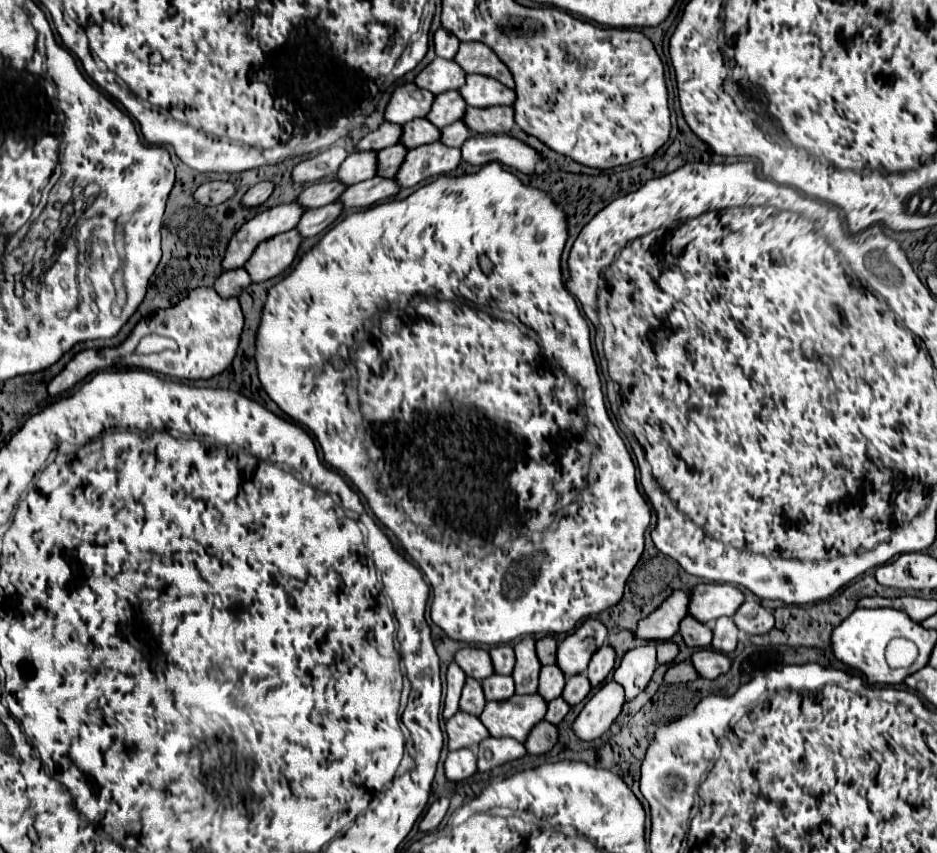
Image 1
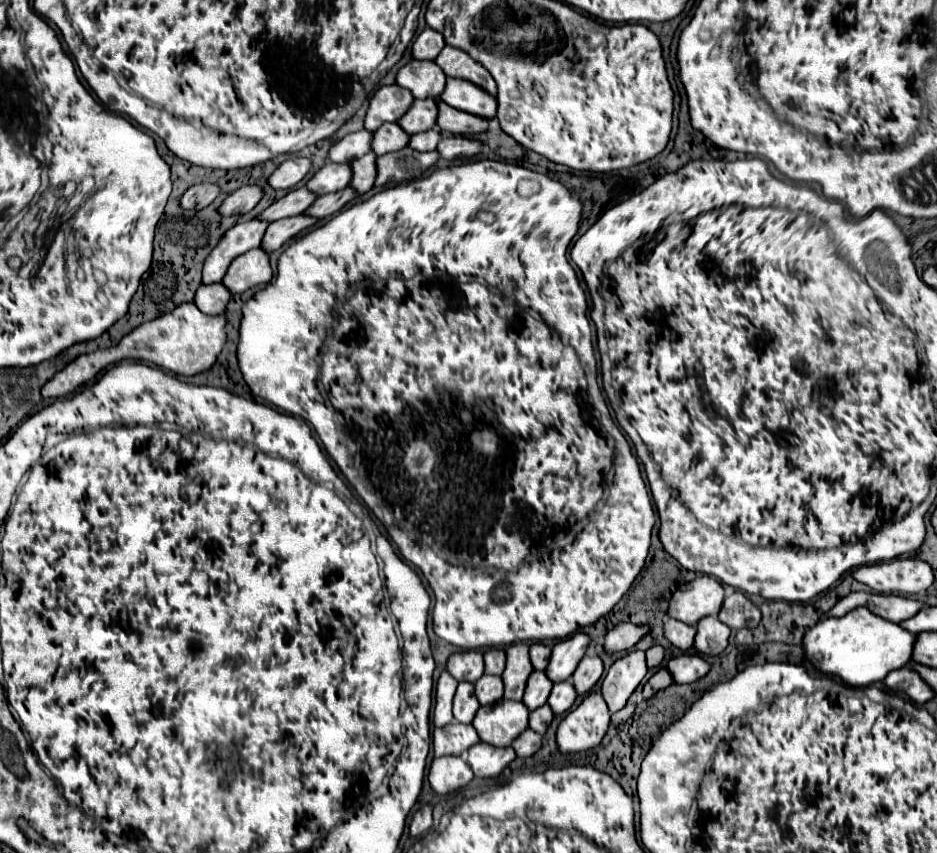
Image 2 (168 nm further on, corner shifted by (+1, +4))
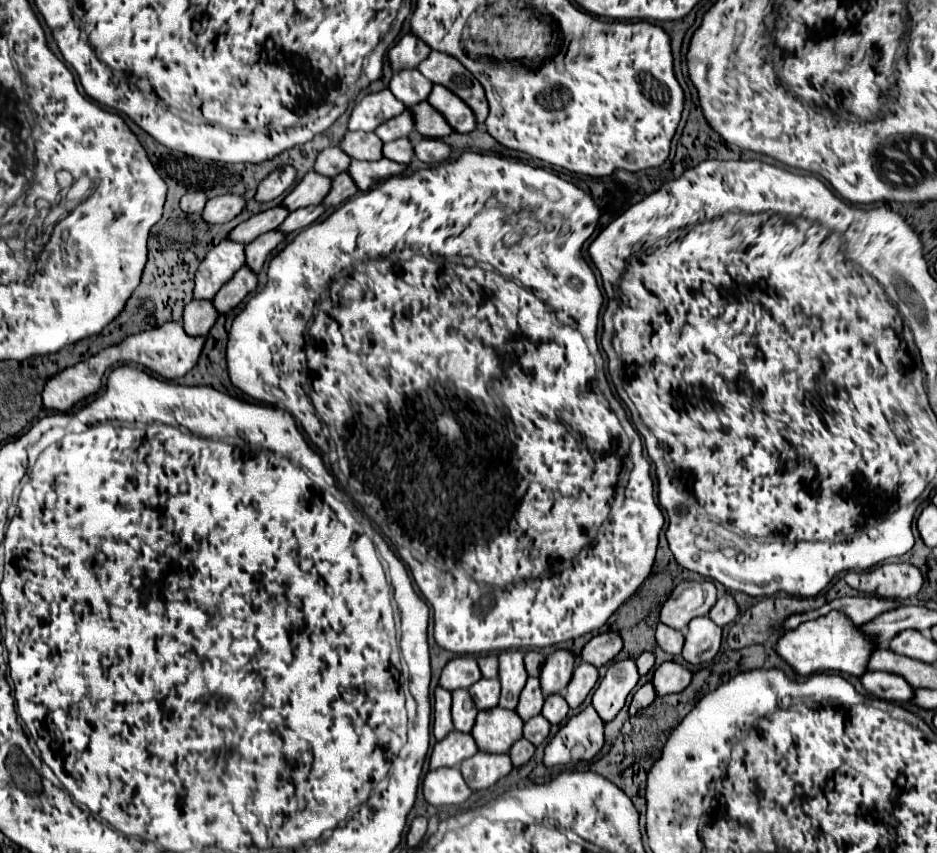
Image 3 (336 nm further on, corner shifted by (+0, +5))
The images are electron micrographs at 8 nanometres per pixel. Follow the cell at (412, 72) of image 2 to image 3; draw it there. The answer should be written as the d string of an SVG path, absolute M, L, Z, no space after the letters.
M411 68L411 70L401 70L397 74L393 74L389 90L393 92L393 96L397 100L401 100L407 108L415 106L417 102L427 100L429 92L431 92L433 84L429 80L425 80L419 70Z

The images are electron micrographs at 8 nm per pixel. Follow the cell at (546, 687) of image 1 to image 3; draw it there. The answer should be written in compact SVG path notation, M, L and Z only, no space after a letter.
M529 678L523 692L521 692L521 698L519 698L519 704L515 708L515 712L523 718L523 722L531 720L533 716L541 714L541 708L543 708L543 692L541 692L541 686L539 686L539 680L537 678Z

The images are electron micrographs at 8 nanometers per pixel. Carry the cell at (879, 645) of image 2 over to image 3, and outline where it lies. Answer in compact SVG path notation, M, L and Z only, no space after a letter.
M829 612L811 622L803 622L795 630L785 632L773 646L779 658L783 658L799 676L811 676L819 672L847 672L853 676L863 676L867 672L867 662L875 644L871 638L861 634L849 618L839 612Z

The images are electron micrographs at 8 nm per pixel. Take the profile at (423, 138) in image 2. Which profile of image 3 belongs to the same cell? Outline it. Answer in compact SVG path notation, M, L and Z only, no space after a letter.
M407 138L387 142L383 144L383 156L399 164L409 164L413 158L413 144Z

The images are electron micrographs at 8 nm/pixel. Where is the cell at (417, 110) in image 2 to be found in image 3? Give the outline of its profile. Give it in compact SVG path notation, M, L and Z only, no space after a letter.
M405 110L403 114L377 126L375 134L377 134L377 138L381 138L381 142L391 142L397 138L405 138L409 132L413 132L413 118L411 118L411 112Z

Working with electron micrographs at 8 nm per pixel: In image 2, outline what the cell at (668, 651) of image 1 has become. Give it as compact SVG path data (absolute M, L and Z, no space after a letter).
M654 645L654 647L650 647L650 649L646 651L648 667L658 667L658 665L662 663L662 659L664 659L664 653L666 653L666 649L664 649L662 645Z

